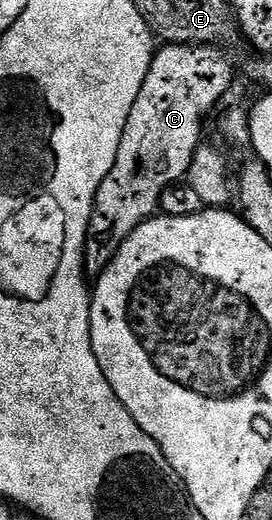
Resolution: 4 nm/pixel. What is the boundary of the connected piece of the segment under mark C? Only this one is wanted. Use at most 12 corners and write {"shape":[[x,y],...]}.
{"shape":[[157,49],[96,194],[103,260],[192,167],[223,49]]}

